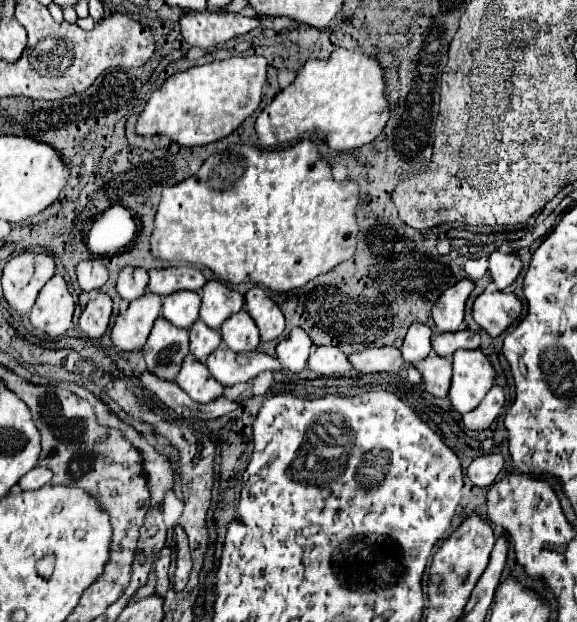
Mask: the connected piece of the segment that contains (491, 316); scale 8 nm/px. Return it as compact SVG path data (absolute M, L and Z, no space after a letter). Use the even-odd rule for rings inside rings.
M483 292L473 304L473 318L489 336L495 338L519 318L521 310L523 304L515 294Z

